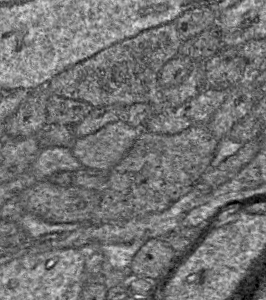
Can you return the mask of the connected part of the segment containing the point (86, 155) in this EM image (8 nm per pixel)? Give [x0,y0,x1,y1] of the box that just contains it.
[70,120,140,172]

